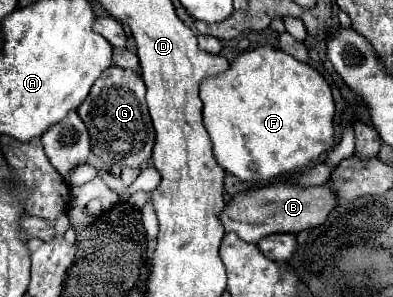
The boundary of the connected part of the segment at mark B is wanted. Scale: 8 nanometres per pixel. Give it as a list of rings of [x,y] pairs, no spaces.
[[[275,183],[269,187],[259,187],[259,189],[235,195],[219,213],[219,221],[225,227],[225,233],[235,232],[244,241],[257,243],[267,235],[299,233],[303,229],[317,227],[327,219],[329,211],[335,205],[337,205],[337,199],[329,185],[305,189],[291,183]]]

